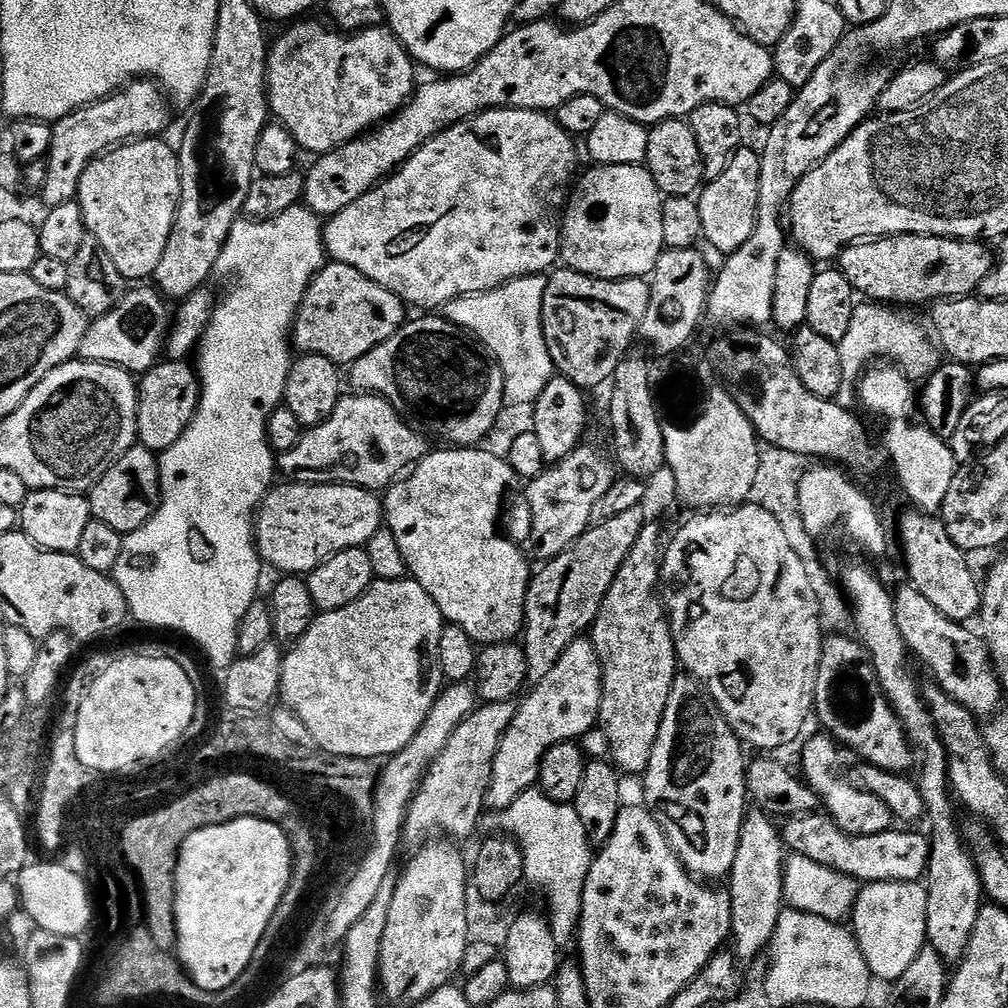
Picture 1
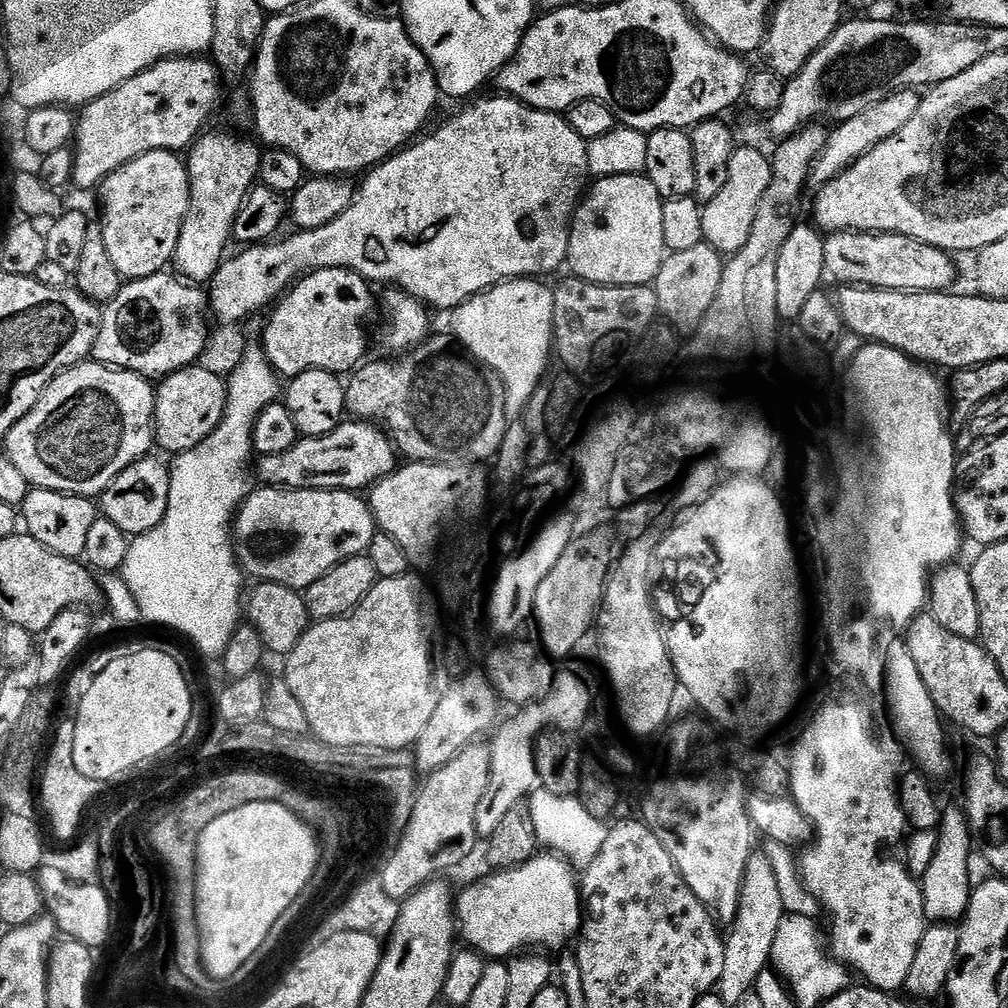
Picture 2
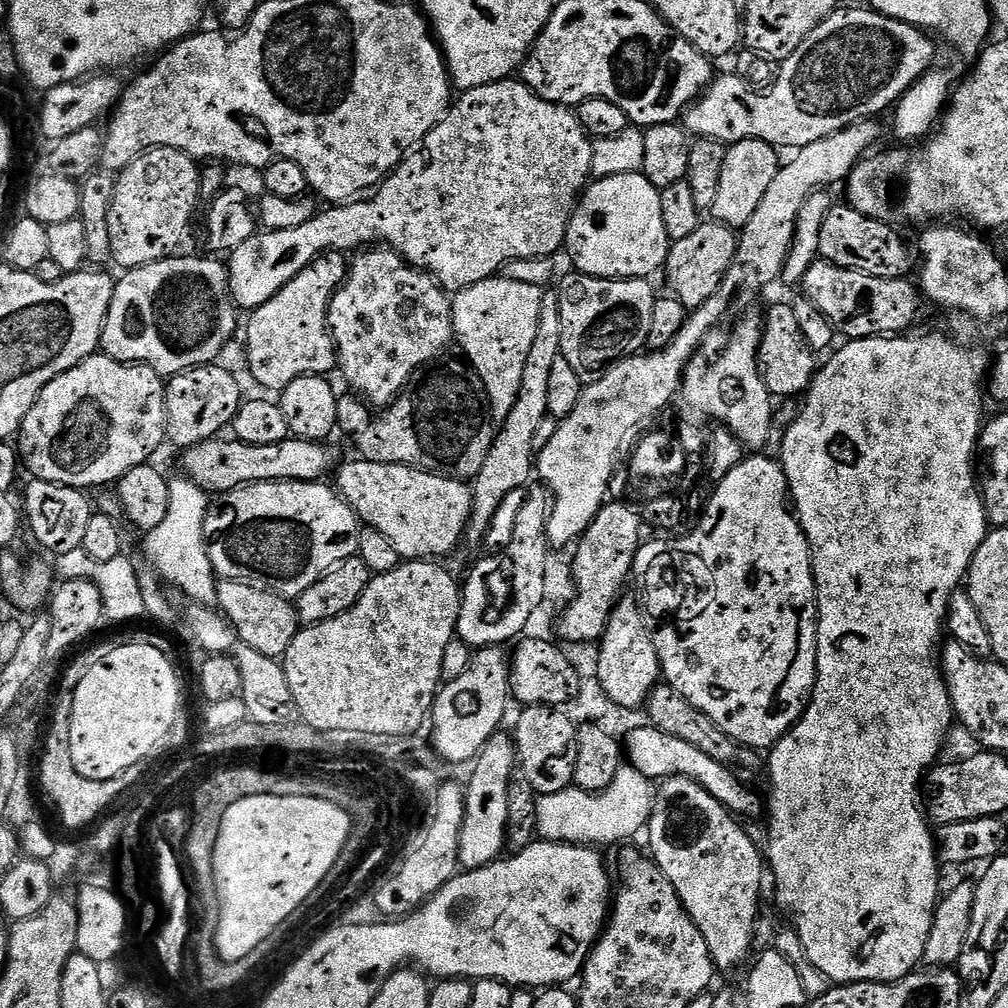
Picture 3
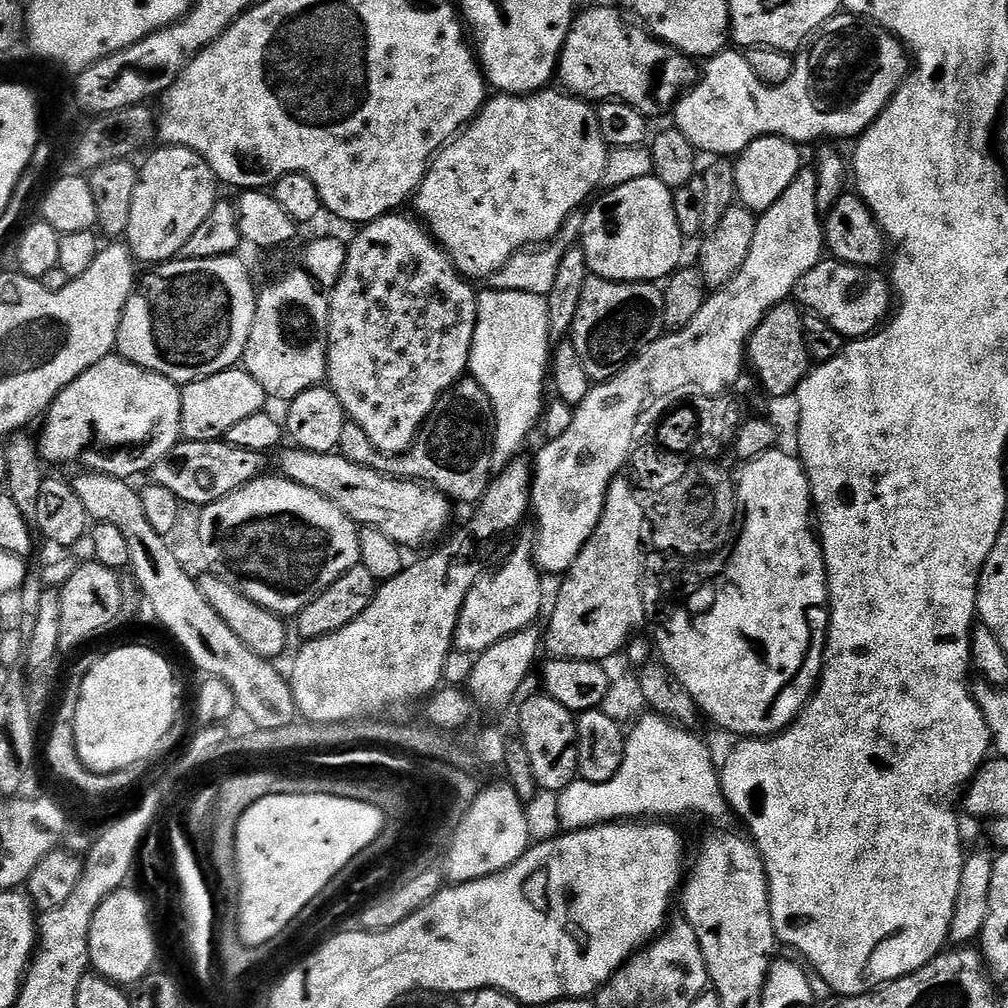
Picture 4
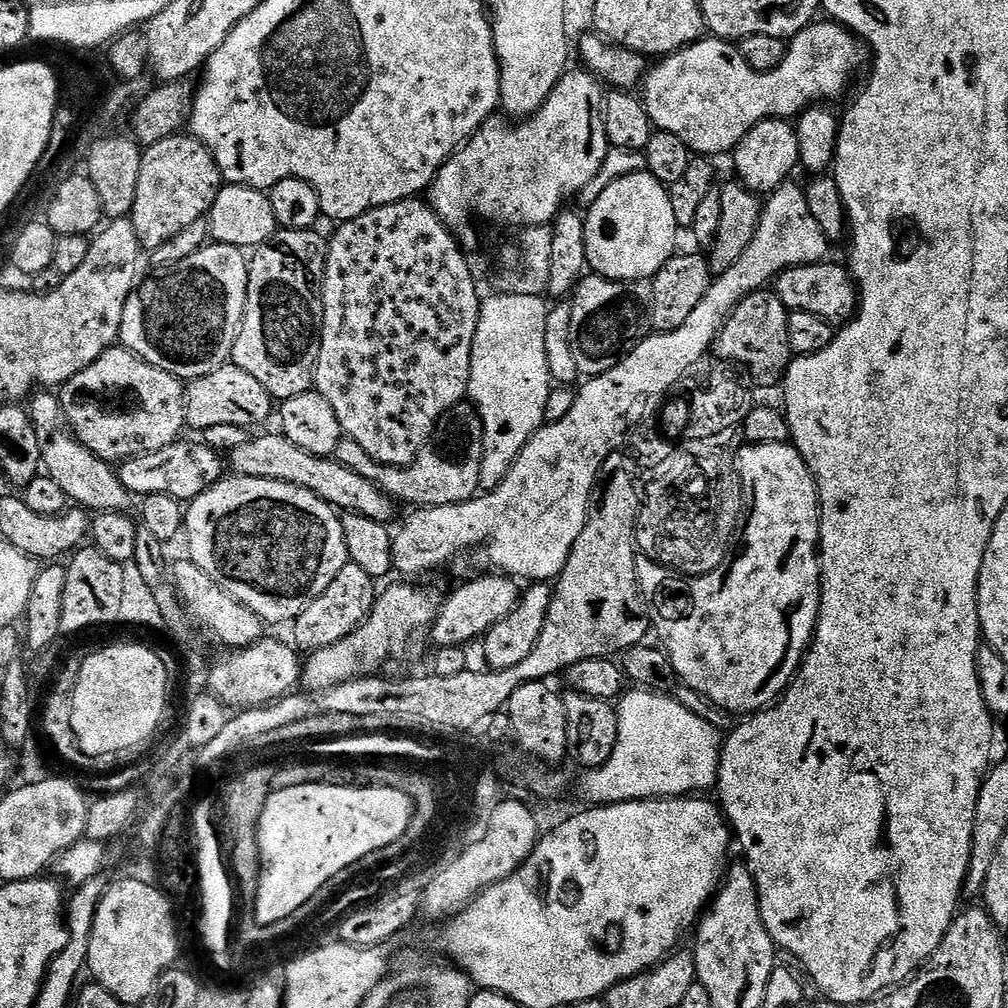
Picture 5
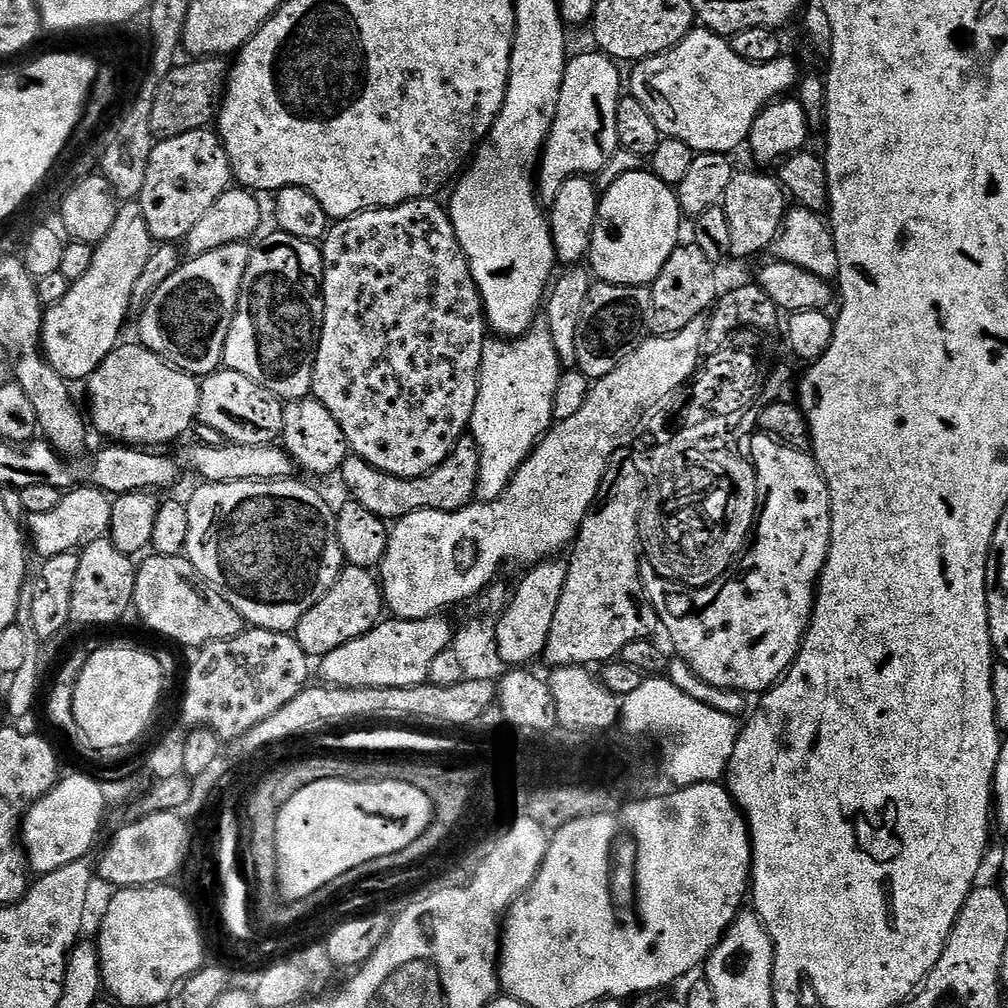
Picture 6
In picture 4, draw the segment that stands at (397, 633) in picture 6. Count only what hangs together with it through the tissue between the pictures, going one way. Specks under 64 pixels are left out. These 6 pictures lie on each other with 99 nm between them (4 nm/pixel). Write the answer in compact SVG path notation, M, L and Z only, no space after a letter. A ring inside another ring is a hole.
M527 543L520 545L500 570L481 573L474 586L467 592L460 608L453 645L459 651L479 654L494 642L520 629L531 627L541 617L541 577L532 560L531 547Z

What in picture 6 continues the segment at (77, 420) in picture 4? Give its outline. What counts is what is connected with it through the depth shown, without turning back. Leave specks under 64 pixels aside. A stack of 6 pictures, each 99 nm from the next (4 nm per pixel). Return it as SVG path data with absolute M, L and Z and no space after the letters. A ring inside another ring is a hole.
M127 342L121 343L97 366L94 374L88 377L86 387L88 387L88 404L92 407L92 420L90 416L91 427L95 431L97 428L102 435L109 436L107 438L109 441L119 442L125 446L156 446L152 444L168 444L171 440L178 439L188 427L189 431L197 423L200 415L200 380L188 372L179 372L173 364L167 364L165 360L158 358L158 354L154 354L139 342L133 342L133 344L127 344Z

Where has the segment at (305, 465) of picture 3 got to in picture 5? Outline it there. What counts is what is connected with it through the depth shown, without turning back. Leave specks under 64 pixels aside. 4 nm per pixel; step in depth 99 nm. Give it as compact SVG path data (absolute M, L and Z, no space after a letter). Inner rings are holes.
M177 442L157 452L147 452L123 461L118 468L122 486L126 486L126 490L130 490L136 498L152 496L157 492L181 502L191 502L225 479L226 460L221 453L215 452L209 444L203 442L184 443Z

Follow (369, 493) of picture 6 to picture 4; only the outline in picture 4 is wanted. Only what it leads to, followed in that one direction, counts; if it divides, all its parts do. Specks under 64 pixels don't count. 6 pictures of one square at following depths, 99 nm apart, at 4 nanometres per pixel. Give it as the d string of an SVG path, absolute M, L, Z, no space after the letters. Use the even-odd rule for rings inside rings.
M465 378L441 394L436 408L420 427L416 443L407 452L398 456L385 456L372 445L360 427L351 422L345 423L338 452L351 464L373 468L385 476L427 482L457 505L476 506L488 493L490 477L494 472L490 443L491 411L492 404L486 398L486 390L482 390L477 380Z

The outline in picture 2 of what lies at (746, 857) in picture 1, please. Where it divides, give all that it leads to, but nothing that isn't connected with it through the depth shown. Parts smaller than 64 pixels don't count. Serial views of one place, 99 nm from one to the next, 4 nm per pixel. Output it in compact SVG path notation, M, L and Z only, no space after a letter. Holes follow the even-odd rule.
M753 851L750 862L746 862L738 914L730 925L732 933L727 933L726 936L726 963L722 965L722 978L718 985L722 1002L733 1006L755 989L756 979L769 967L774 950L774 937L778 935L778 926L785 914L782 898L778 894L778 882L774 878L774 866L770 866L763 851Z

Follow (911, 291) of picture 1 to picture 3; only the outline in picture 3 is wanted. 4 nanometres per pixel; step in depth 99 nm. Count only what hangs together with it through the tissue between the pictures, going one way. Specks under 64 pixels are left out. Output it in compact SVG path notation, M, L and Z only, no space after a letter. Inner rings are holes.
M847 202L837 203L828 209L826 222L822 222L820 256L829 264L837 264L862 274L874 274L878 278L905 279L912 268L912 252L908 244L883 219L867 216L854 210Z

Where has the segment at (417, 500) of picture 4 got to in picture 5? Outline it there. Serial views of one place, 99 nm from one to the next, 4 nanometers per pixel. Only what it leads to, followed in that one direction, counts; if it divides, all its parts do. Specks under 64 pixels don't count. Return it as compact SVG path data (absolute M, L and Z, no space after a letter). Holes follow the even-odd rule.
M283 434L253 435L230 453L230 468L237 476L277 480L305 488L341 513L357 512L366 518L374 518L374 522L388 524L396 512L397 505L392 497L387 496L382 489L376 488L374 482L362 478L362 474L354 474L354 470L342 466L334 458L315 456L294 446L294 442L287 440Z

